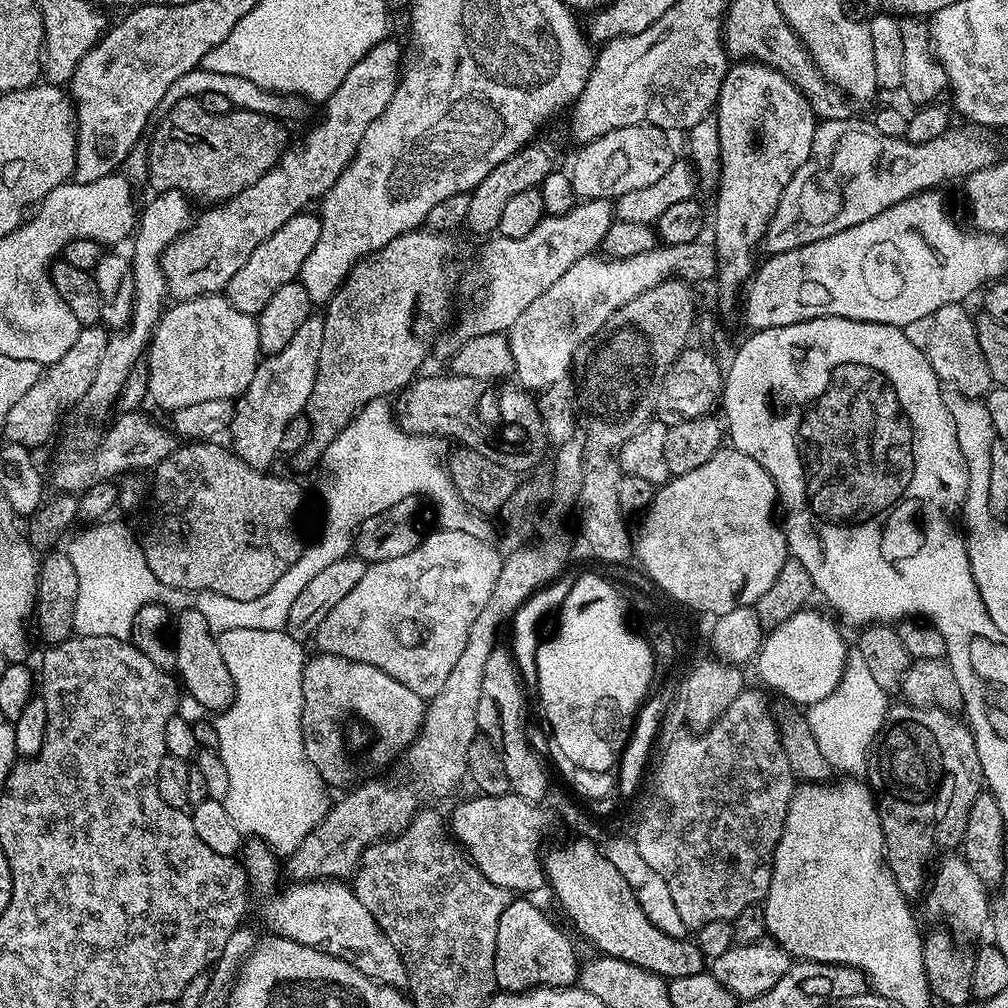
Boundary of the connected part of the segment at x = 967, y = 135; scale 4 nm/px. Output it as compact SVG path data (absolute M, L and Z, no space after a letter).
M856 119L820 120L817 123L810 158L806 158L798 174L790 178L790 186L786 186L782 202L778 202L778 210L774 210L768 223L762 241L767 255L785 253L786 250L830 238L830 234L850 230L850 226L858 226L858 222L866 222L866 218L874 218L874 214L882 214L882 210L906 198L939 189L939 184L948 184L951 180L963 181L978 170L986 170L1002 156L996 149L995 142L988 137L991 136L989 129L983 126L952 126L938 138L934 138L934 142L912 144L906 138L882 134L882 130L878 130L878 126L874 126L871 119Z

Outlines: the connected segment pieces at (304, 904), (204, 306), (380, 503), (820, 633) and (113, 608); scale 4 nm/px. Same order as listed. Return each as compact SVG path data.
M336 878L293 883L291 885L293 888L286 889L284 897L277 904L265 906L264 920L273 928L271 931L275 935L283 936L285 940L296 940L300 944L306 944L311 948L321 948L326 954L342 958L353 964L358 970L362 970L362 974L366 974L377 984L385 984L387 988L407 989L406 966L402 962L398 950L394 950L394 946L390 946L390 938L386 938L386 934L380 929L378 922L374 922L374 914L370 914L370 910L366 910L366 906L362 906L362 902L358 902L355 891L349 885L347 888L344 884L347 883Z
M224 294L182 300L160 317L146 349L148 396L167 410L210 398L235 401L250 386L261 359L255 315L235 308Z
M387 399L367 404L344 427L342 434L330 442L322 461L322 468L328 471L329 476L324 484L324 533L302 550L298 562L294 562L294 566L290 566L290 570L286 570L286 574L282 574L282 578L278 578L266 594L249 600L218 594L213 596L212 604L206 606L204 617L223 630L283 629L288 622L290 606L298 594L310 586L324 566L331 566L353 551L356 532L362 522L366 522L366 518L374 518L374 514L382 514L386 506L394 506L394 502L402 502L402 498L429 496L436 503L441 529L462 530L466 534L474 534L474 538L491 541L493 521L464 504L452 485L442 456L440 460L436 444L431 436L411 436L400 428L394 419L393 405Z
M812 606L804 607L771 629L764 637L764 645L756 653L754 667L757 674L776 691L801 706L822 702L826 694L836 689L848 665L850 645L836 629L837 621L828 616L815 612Z
M96 522L85 532L74 537L66 545L66 551L70 562L74 562L74 571L78 574L78 602L76 613L72 623L75 635L78 636L106 636L110 628L107 628L100 620L124 620L130 622L147 604L161 603L165 606L171 605L171 600L178 596L177 589L166 588L154 578L154 570L146 566L144 549L141 541L124 524L108 524L109 522Z

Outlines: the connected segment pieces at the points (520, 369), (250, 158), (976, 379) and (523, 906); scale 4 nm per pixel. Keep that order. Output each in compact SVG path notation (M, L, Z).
M658 246L654 251L638 254L631 258L611 259L598 254L582 257L573 264L563 276L545 293L540 294L530 306L522 312L521 317L509 328L508 342L514 362L514 376L517 383L526 391L541 392L548 389L554 382L566 378L572 370L578 346L586 342L594 333L605 325L612 313L616 313L626 303L633 301L646 290L653 289L663 281L674 277L683 278L693 284L704 280L715 279L719 260L716 246Z
M196 98L178 102L163 115L160 125L152 132L152 141L147 141L146 144L147 183L157 184L157 189L160 190L175 190L193 201L223 202L237 196L243 188L249 188L254 182L261 180L280 161L290 144L288 132L284 129L287 127L279 119L243 110L233 110L221 116L206 114L206 110L202 110L200 101Z
M964 304L942 306L942 310L930 318L926 343L928 361L945 389L953 388L960 398L984 398L994 387L992 375L990 366L986 366L986 354L982 354L982 346L978 346L973 313L968 313L966 309Z
M514 898L506 906L506 910L502 910L502 918L498 918L498 938L494 946L494 978L496 986L502 992L529 992L532 988L570 988L577 983L578 980L578 959L576 960L576 948L572 945L572 940L539 908L536 904L531 904L531 899Z

